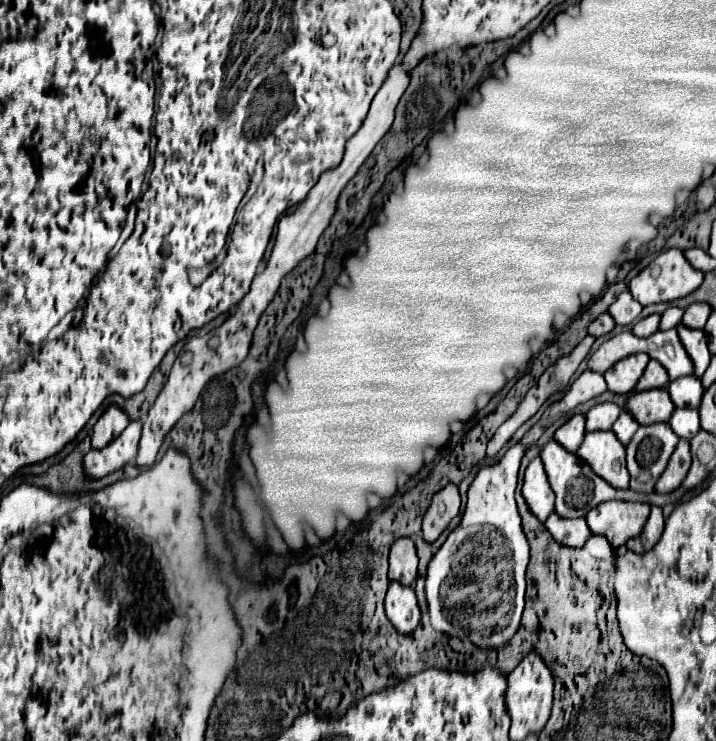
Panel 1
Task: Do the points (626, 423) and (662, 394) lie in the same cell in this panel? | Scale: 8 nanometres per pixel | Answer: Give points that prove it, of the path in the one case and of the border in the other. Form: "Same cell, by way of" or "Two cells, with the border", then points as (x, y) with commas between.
Two cells, with the border (625, 408), (629, 409), (629, 412), (632, 412), (632, 415), (636, 417), (637, 422), (639, 422), (639, 424), (642, 425)

